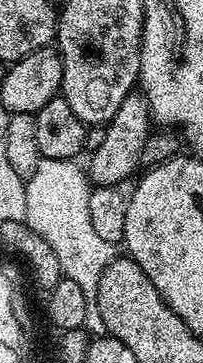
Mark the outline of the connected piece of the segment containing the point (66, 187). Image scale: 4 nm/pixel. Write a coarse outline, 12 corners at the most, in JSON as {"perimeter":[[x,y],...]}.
{"perimeter":[[41,158],[24,220],[78,282],[84,327],[106,333],[95,304],[117,245],[94,234],[90,181],[76,160]]}

